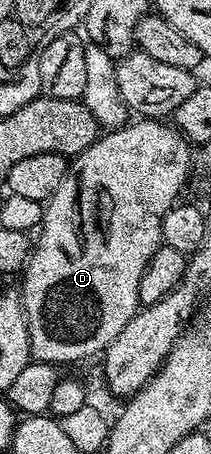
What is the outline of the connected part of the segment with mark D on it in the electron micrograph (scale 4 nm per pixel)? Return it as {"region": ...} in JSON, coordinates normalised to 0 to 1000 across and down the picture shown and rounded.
{"region":[[[649,262],[578,275],[564,284],[483,291],[460,311],[431,315],[431,324],[412,324],[341,348],[327,381],[299,394],[299,403],[280,403],[270,419],[232,432],[227,443],[209,445],[185,511],[171,515],[180,522],[166,522],[166,537],[152,542],[109,608],[95,612],[104,619],[90,652],[100,672],[118,678],[137,773],[171,793],[204,795],[218,804],[294,808],[289,804],[318,802],[322,795],[384,795],[398,786],[450,784],[455,778],[460,784],[493,780],[498,767],[555,744],[564,729],[583,729],[583,720],[621,711],[654,681],[673,678],[659,659],[659,623],[678,615],[678,597],[697,597],[735,553],[773,537],[763,526],[773,474],[791,474],[791,465],[844,449],[853,434],[839,432],[853,430],[858,412],[896,390],[896,370],[910,363],[924,363],[924,337],[900,313],[877,308],[853,284],[763,262]]]}

